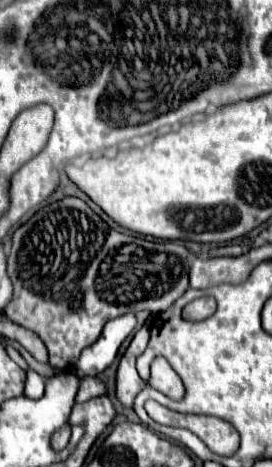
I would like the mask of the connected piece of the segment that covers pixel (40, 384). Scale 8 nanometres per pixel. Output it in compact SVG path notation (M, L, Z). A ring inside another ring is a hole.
M28 371L24 395L30 399L40 399L44 395L44 377L38 375L36 371Z

